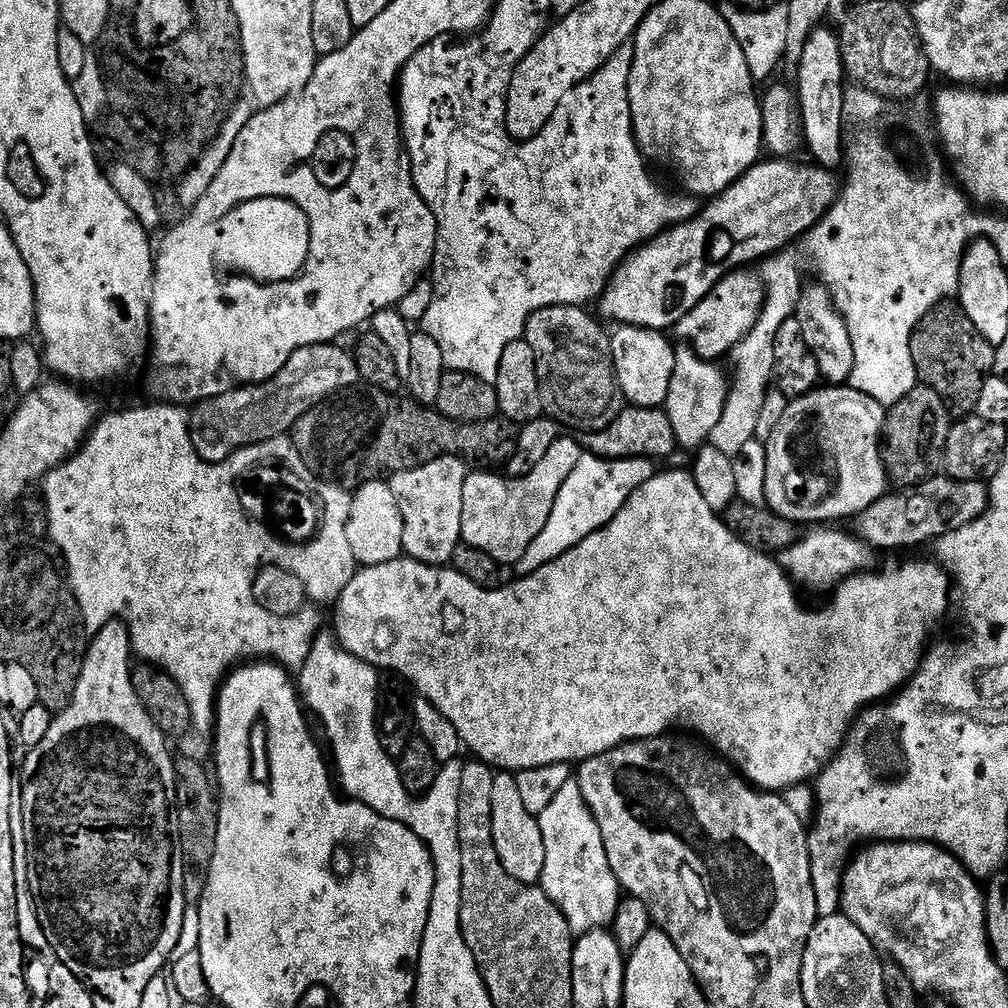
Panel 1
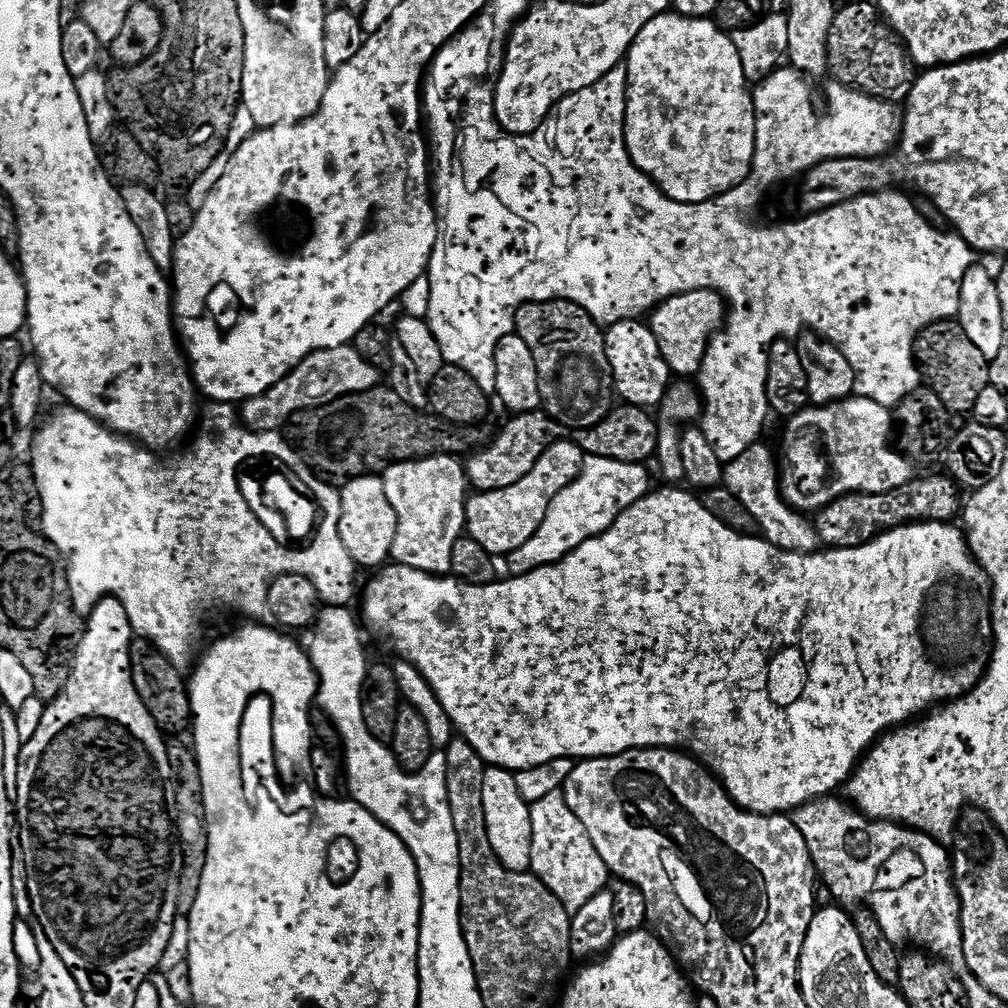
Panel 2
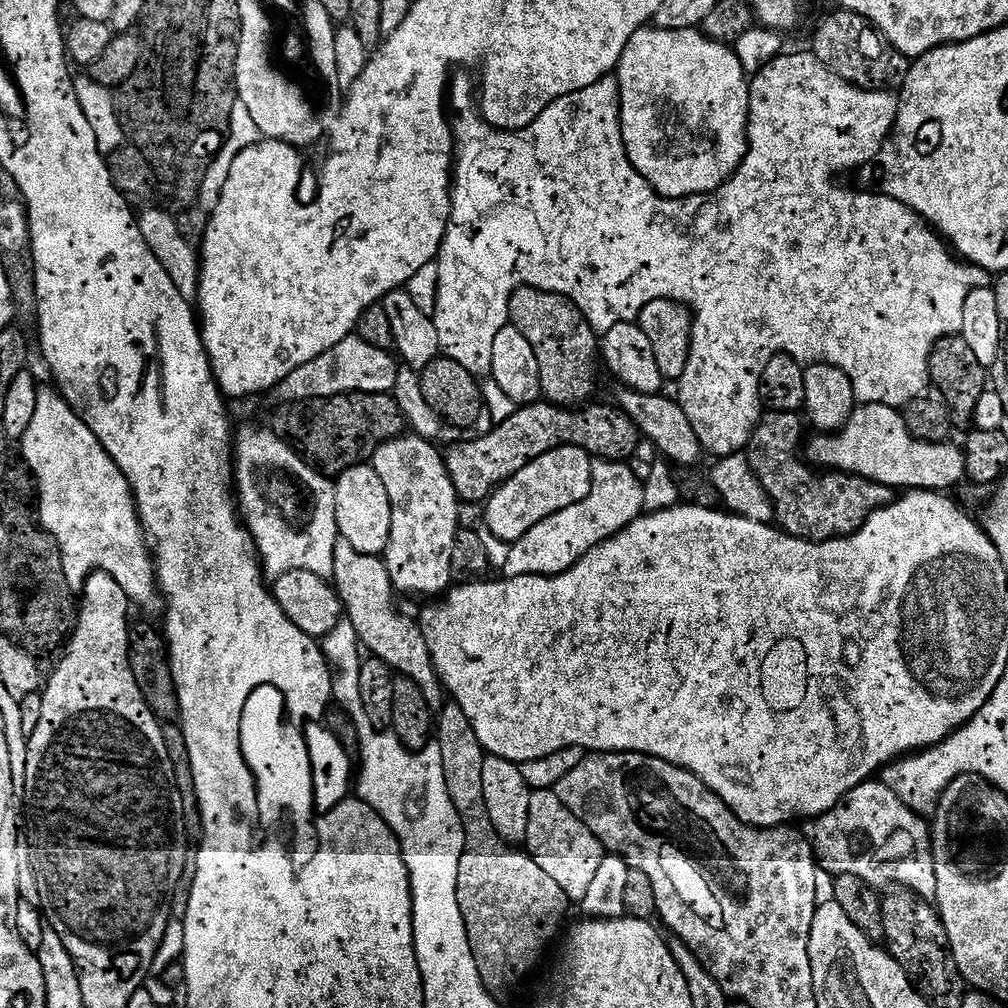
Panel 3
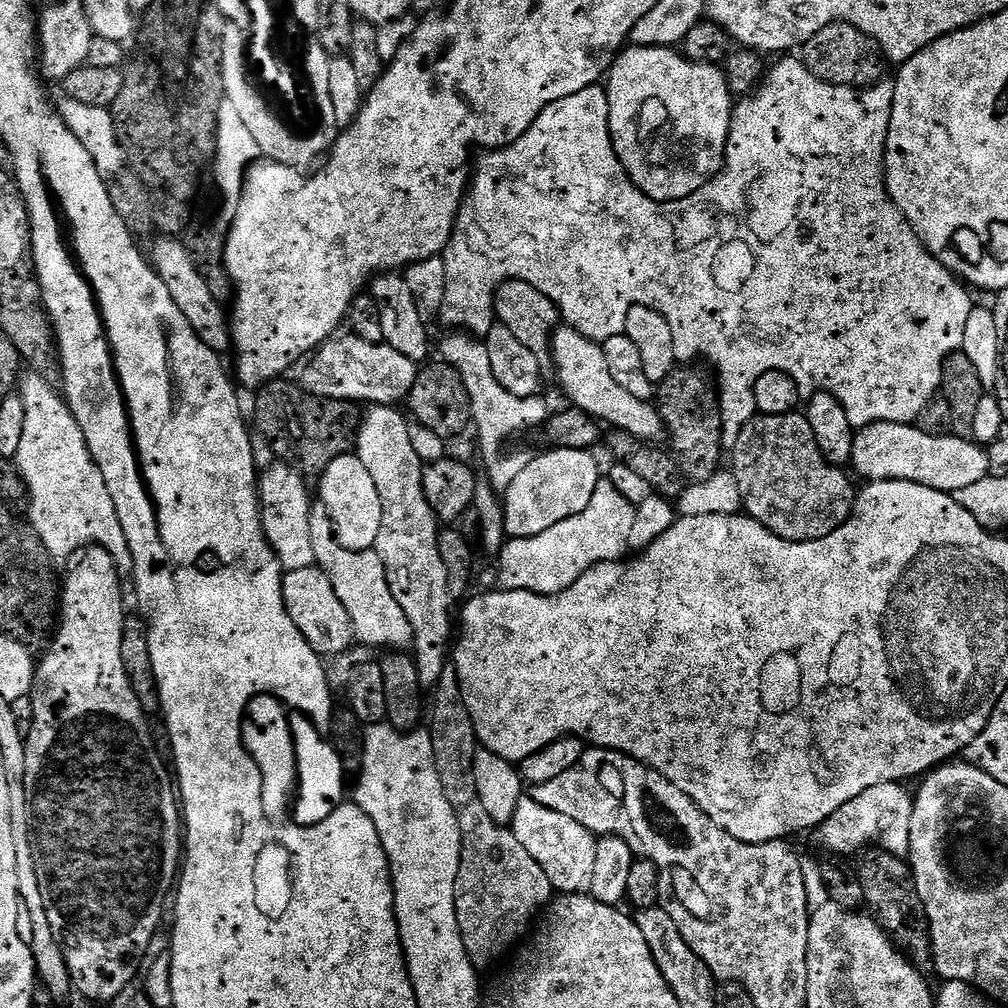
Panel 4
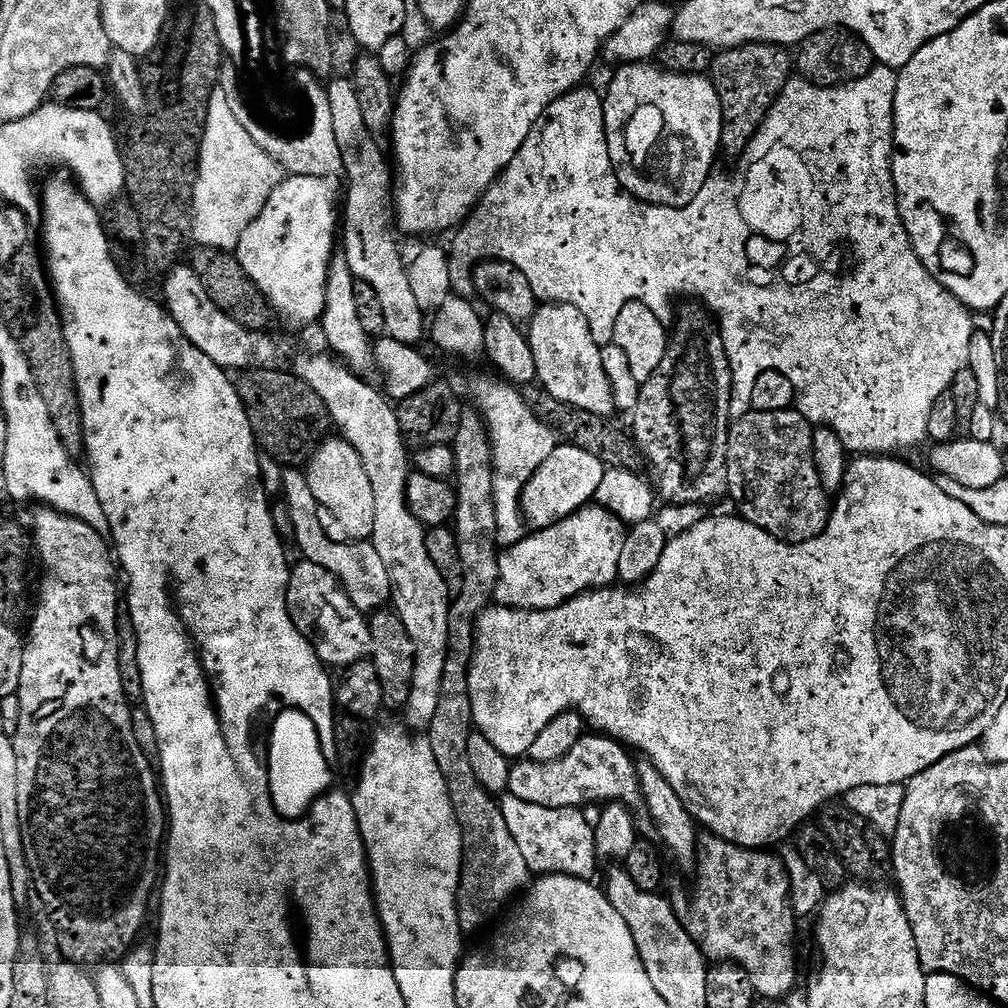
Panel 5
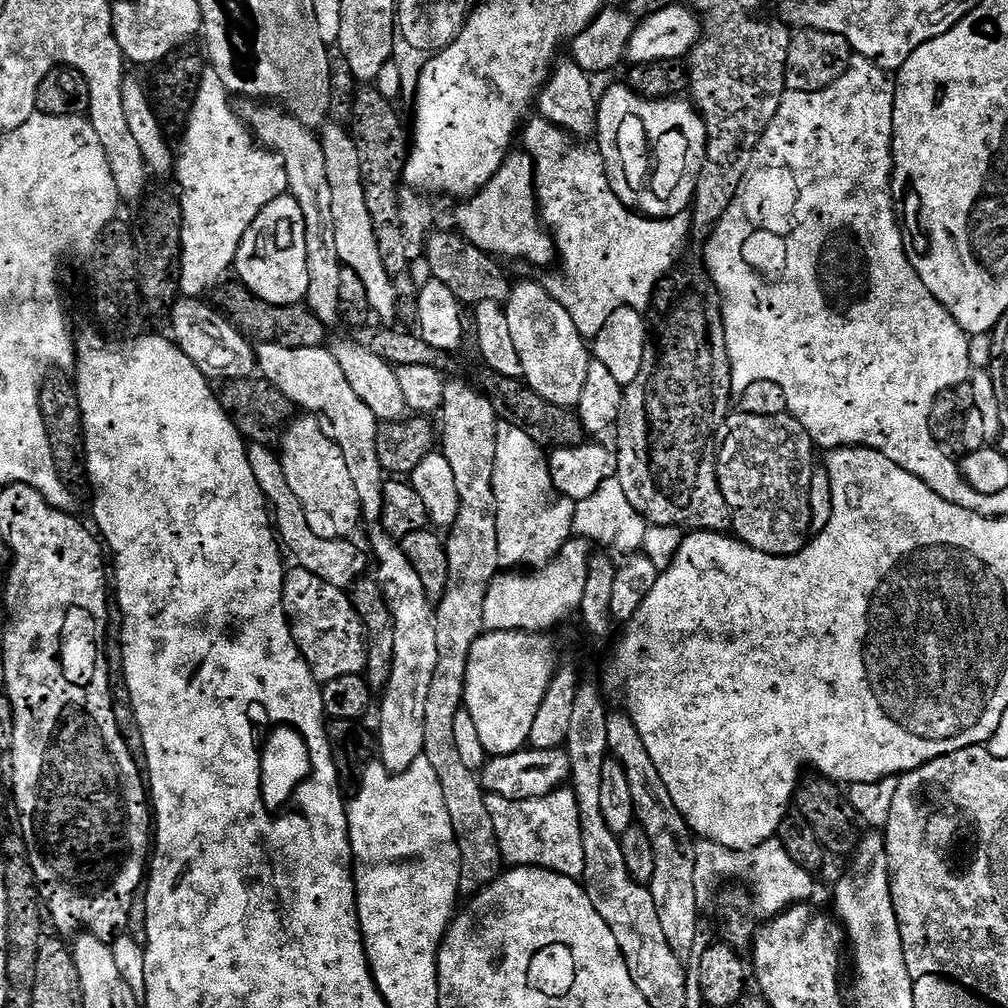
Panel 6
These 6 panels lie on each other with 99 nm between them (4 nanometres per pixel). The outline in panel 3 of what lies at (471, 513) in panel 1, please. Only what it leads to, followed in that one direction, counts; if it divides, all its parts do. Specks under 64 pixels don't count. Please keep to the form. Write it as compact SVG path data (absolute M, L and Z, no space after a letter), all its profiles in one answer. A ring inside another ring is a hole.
M574 447L556 448L542 454L487 497L484 520L489 530L498 539L505 540L505 545L511 546L543 519L582 502L590 494L593 461L582 449Z

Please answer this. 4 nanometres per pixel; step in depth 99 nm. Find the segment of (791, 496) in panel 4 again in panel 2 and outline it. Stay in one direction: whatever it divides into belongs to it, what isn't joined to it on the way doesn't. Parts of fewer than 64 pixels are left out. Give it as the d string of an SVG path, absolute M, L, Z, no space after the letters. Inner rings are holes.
M947 475L913 478L906 486L898 486L893 492L870 494L854 492L851 496L838 498L833 504L819 509L814 516L814 525L820 543L832 548L857 548L870 542L889 528L901 524L918 524L929 520L943 524L955 521L962 512L961 489ZM956 516L956 517L955 517Z

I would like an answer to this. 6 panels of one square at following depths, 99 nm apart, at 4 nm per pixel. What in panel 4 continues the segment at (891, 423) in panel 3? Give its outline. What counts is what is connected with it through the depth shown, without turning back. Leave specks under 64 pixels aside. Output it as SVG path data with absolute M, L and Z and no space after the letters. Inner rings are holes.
M894 422L868 424L859 429L855 433L850 464L856 467L855 475L865 476L863 479L868 482L905 480L949 494L972 486L989 475L988 454L979 443L960 434L931 436L918 426Z

